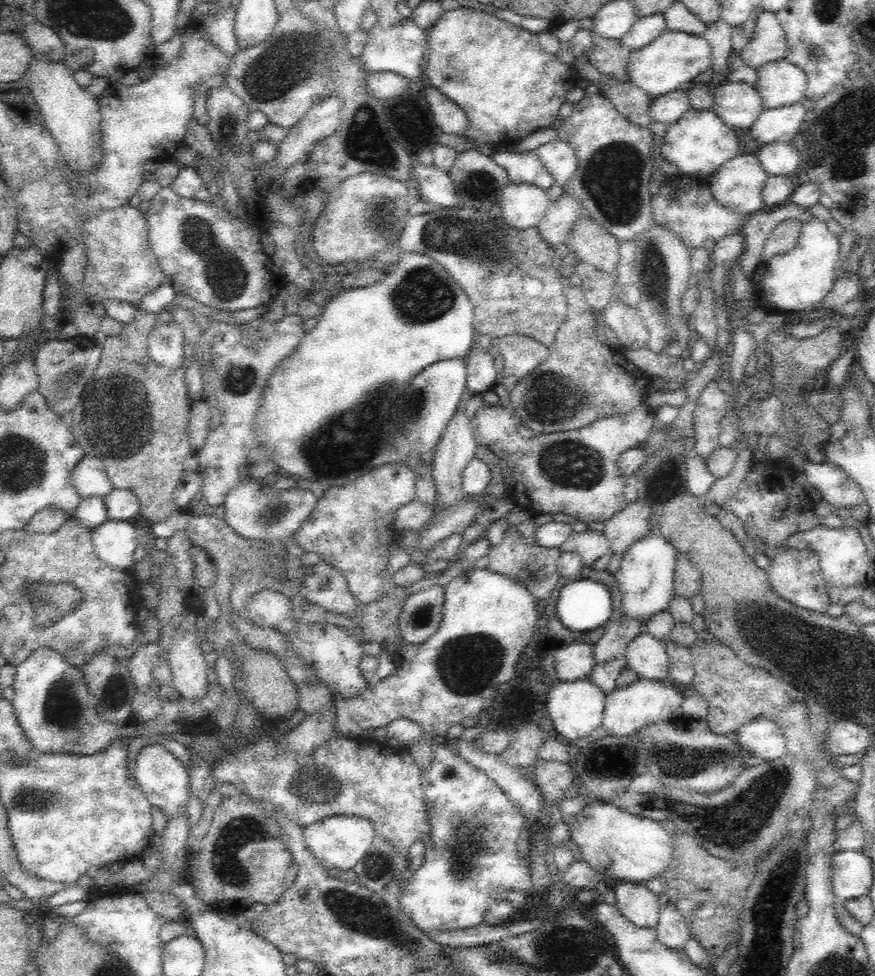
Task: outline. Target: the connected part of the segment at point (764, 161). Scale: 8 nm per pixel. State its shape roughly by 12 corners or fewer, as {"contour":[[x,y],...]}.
{"contour":[[790,142],[764,144],[757,157],[770,176],[799,172]]}

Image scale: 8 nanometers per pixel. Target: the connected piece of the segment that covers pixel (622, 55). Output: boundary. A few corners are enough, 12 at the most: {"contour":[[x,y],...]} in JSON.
{"contour":[[593,34],[587,59],[604,76],[628,80],[630,50]]}

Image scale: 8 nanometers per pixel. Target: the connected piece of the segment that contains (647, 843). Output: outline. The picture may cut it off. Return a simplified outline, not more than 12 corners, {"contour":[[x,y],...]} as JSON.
{"contour":[[590,801],[568,825],[596,872],[658,878],[673,854],[660,821]]}

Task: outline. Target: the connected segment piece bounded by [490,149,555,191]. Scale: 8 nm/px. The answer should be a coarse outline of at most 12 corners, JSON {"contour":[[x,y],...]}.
{"contour":[[496,150],[490,157],[511,182],[546,191],[555,184],[534,151]]}

